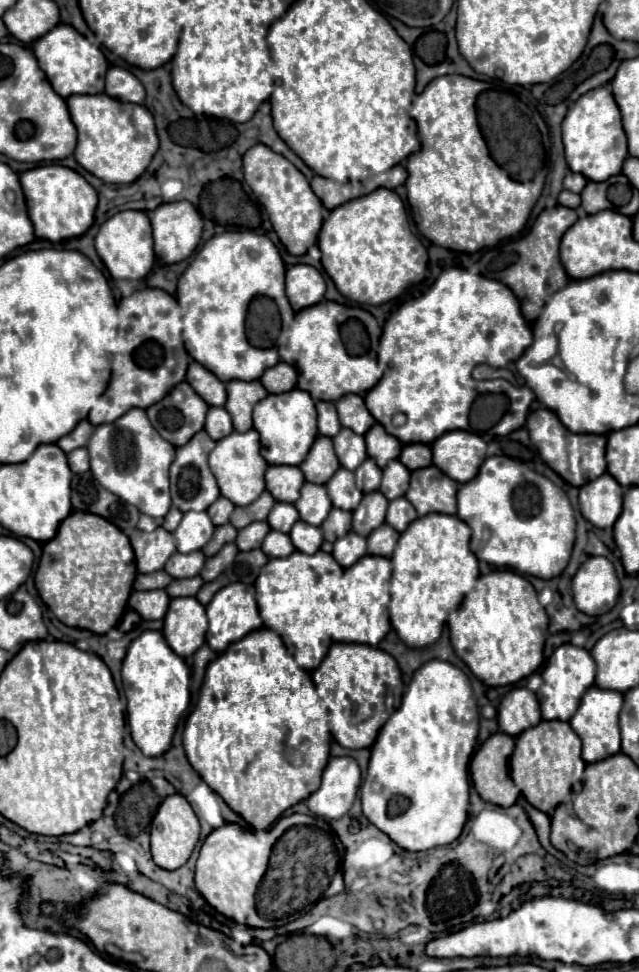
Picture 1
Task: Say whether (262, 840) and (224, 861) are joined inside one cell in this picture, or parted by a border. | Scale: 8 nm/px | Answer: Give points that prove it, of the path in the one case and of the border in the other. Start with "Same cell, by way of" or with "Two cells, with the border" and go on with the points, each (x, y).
Same cell, by way of (259, 846)

